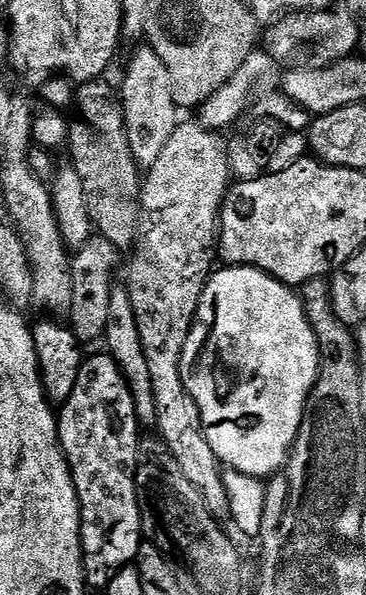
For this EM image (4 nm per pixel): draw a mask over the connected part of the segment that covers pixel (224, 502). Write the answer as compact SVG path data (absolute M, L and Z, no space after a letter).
M179 122L168 140L168 145L164 145L164 153L156 157L156 165L152 165L145 172L140 192L138 238L134 240L134 256L130 259L130 272L124 278L124 284L131 295L136 328L139 330L140 343L152 379L152 393L155 394L158 414L157 434L172 453L174 462L178 464L184 477L188 477L196 493L200 493L208 513L212 513L214 519L226 521L230 519L230 502L228 489L222 480L224 467L218 462L216 453L212 453L212 445L208 445L206 434L202 432L200 409L196 401L192 401L180 373L182 350L194 324L202 300L202 290L206 288L206 281L212 274L212 268L215 266L213 263L216 263L216 240L220 234L222 201L232 186L230 152L227 144L222 144L222 137L219 132L202 126L201 122Z

